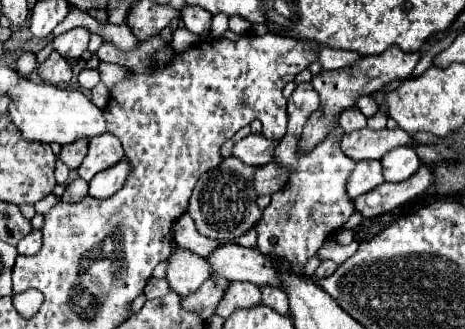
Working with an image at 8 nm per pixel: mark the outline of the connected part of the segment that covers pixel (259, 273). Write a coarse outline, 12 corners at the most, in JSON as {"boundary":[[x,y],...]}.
{"boundary":[[220,244],[206,258],[230,282],[280,286],[276,266],[256,248]]}

